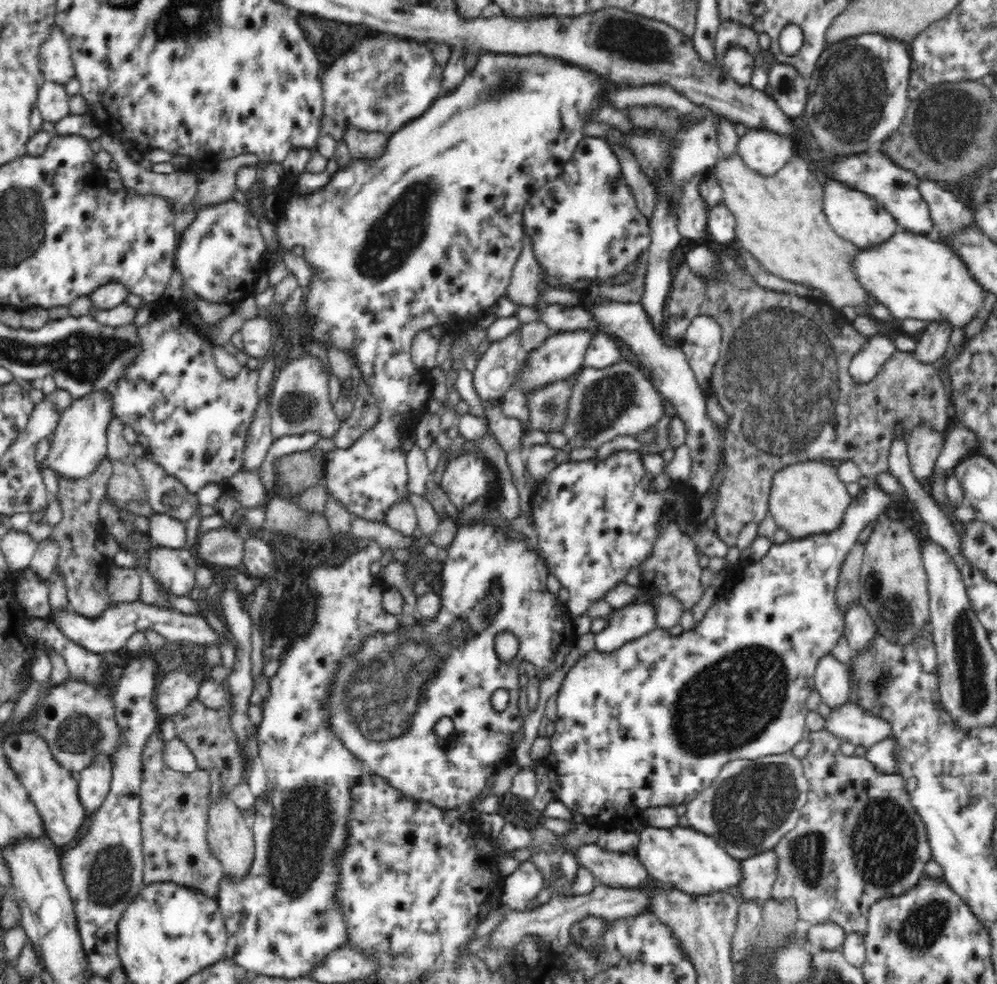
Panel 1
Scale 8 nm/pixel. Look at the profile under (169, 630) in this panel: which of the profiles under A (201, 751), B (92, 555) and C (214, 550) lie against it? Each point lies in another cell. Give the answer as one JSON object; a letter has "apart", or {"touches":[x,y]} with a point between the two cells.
{"A":"apart","B":{"touches":[88,617]},"C":"apart"}

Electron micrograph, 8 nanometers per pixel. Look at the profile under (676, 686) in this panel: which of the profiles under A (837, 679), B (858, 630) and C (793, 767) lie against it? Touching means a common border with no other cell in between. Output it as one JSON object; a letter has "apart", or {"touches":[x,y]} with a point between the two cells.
{"A":{"touches":[815,669]},"B":{"touches":[844,624]},"C":{"touches":[725,764]}}

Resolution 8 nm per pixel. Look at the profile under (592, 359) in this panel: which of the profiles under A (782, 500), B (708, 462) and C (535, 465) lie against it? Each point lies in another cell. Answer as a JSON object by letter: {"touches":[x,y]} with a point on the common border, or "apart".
{"A":"apart","B":{"touches":[621,344]},"C":"apart"}

